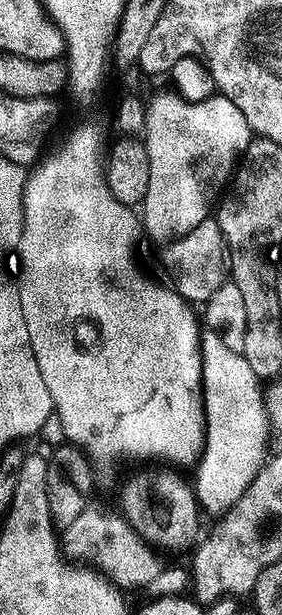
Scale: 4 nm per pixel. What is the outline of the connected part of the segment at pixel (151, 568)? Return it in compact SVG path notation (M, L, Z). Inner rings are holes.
M95 507L84 509L82 515L78 515L78 519L74 519L74 523L70 523L70 527L66 527L59 534L58 544L61 554L69 562L83 563L95 569L121 591L129 591L128 589L143 591L147 584L158 576L162 562L156 558L159 556L152 546L146 544L129 527L123 516L116 511L113 513L106 513Z

